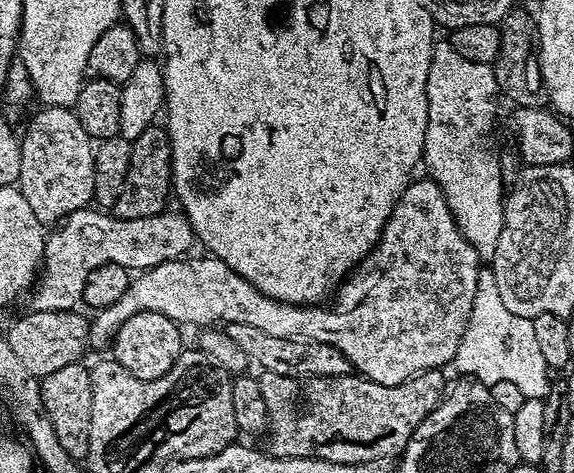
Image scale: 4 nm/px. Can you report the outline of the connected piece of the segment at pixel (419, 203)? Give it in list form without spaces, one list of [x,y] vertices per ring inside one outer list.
[[[430,178],[424,180],[416,179],[401,194],[401,198],[397,202],[397,206],[393,206],[393,214],[385,222],[382,234],[379,235],[379,243],[376,244],[373,251],[368,254],[367,259],[362,265],[355,269],[346,280],[343,281],[338,289],[337,295],[334,297],[335,305],[328,312],[322,312],[324,309],[319,306],[304,306],[302,304],[280,304],[278,300],[273,300],[268,296],[263,296],[261,290],[257,290],[249,282],[245,282],[245,278],[241,278],[241,274],[237,274],[229,266],[225,266],[225,262],[214,258],[206,258],[207,260],[191,260],[192,258],[184,258],[181,260],[170,260],[164,264],[158,264],[155,268],[148,268],[140,271],[138,275],[132,279],[131,284],[125,290],[125,294],[121,294],[121,298],[117,302],[113,302],[113,306],[108,308],[100,308],[94,313],[93,319],[90,321],[91,338],[90,347],[103,348],[114,341],[117,330],[129,318],[133,318],[133,314],[138,312],[156,312],[157,314],[165,314],[170,320],[174,320],[176,324],[183,326],[187,324],[199,324],[198,326],[211,326],[215,320],[223,320],[224,325],[228,324],[248,324],[249,326],[257,326],[257,330],[265,330],[267,334],[273,334],[275,338],[289,338],[294,336],[305,340],[316,340],[322,344],[332,344],[337,350],[341,350],[341,354],[345,354],[345,358],[351,364],[352,369],[358,375],[367,377],[368,380],[377,382],[381,386],[397,386],[401,382],[411,380],[421,372],[427,372],[431,368],[442,369],[443,364],[450,365],[457,354],[458,344],[462,342],[462,336],[465,334],[468,326],[471,311],[473,310],[474,291],[477,290],[478,274],[481,269],[481,257],[479,252],[468,242],[463,236],[463,231],[459,228],[458,222],[455,221],[453,213],[450,212],[449,206],[446,204],[446,198],[443,197],[442,191]]]

